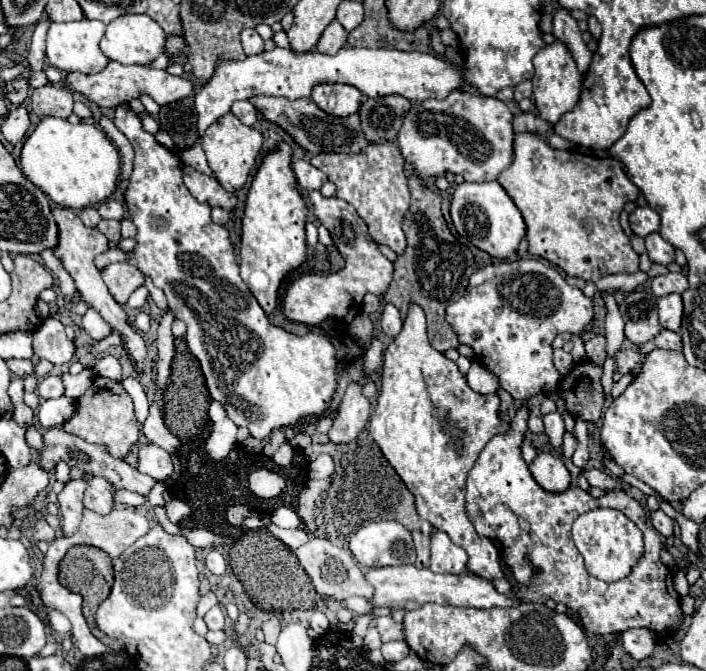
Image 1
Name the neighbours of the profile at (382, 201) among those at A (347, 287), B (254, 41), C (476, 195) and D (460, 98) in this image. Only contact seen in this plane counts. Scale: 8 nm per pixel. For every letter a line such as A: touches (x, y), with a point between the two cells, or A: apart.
A: touches (361, 219)
B: apart
C: apart
D: touches (400, 151)

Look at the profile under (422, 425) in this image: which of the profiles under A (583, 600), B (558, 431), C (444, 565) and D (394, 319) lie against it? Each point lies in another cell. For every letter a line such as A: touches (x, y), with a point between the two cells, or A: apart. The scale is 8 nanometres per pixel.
A: touches (465, 497)
B: apart
C: touches (457, 545)
D: touches (400, 331)

